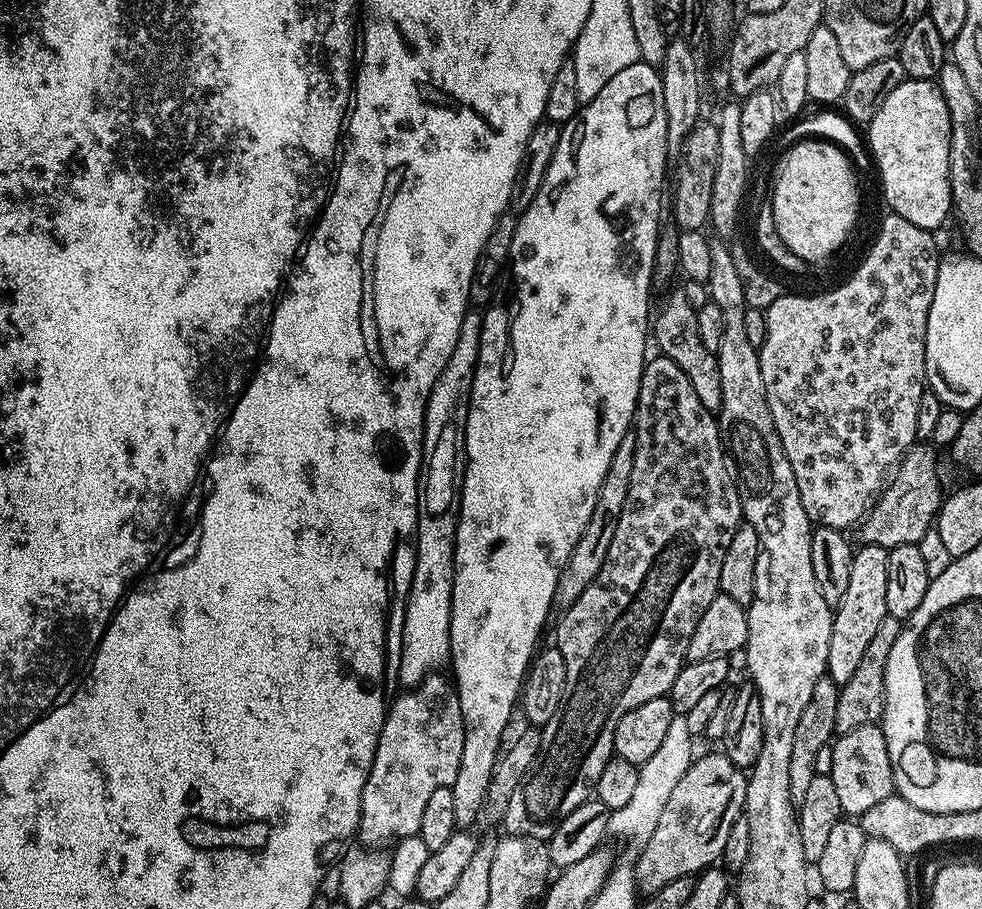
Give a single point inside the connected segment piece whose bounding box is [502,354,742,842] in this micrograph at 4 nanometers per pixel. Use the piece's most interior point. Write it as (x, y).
(620, 640)

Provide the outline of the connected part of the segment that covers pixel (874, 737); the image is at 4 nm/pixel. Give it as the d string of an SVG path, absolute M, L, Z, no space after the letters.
M879 723L858 726L854 730L837 735L832 748L833 768L830 775L834 782L834 791L838 794L841 813L859 818L870 806L893 795L890 756L886 750L883 727Z

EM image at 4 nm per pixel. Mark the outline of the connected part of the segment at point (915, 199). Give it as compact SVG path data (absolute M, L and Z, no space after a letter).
M907 78L893 90L886 102L882 102L882 110L874 114L872 123L866 128L866 144L870 156L876 159L876 168L880 171L880 184L884 187L884 200L895 215L906 218L906 222L914 222L914 226L936 230L954 208L951 186L951 140L952 115L946 106L946 98L942 94L939 83L930 80L909 80Z

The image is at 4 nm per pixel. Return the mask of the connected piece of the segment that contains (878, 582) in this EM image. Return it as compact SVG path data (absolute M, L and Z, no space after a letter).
M864 544L852 553L850 566L850 582L846 586L846 594L842 594L842 602L835 605L832 613L832 629L830 630L830 650L828 651L827 675L837 686L844 684L854 674L855 667L866 651L870 638L882 626L886 610L886 562L888 549L881 544Z

